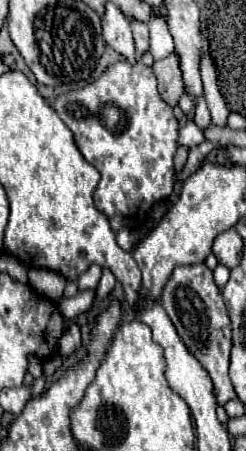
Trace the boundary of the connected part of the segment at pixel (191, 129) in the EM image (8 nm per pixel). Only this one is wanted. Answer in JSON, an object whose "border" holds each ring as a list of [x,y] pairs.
{"border":[[[189,120],[181,130],[179,130],[179,144],[183,144],[183,146],[197,146],[197,144],[201,144],[201,142],[205,142],[207,138],[205,138],[205,134],[203,134],[203,130],[193,122],[193,120]]]}

